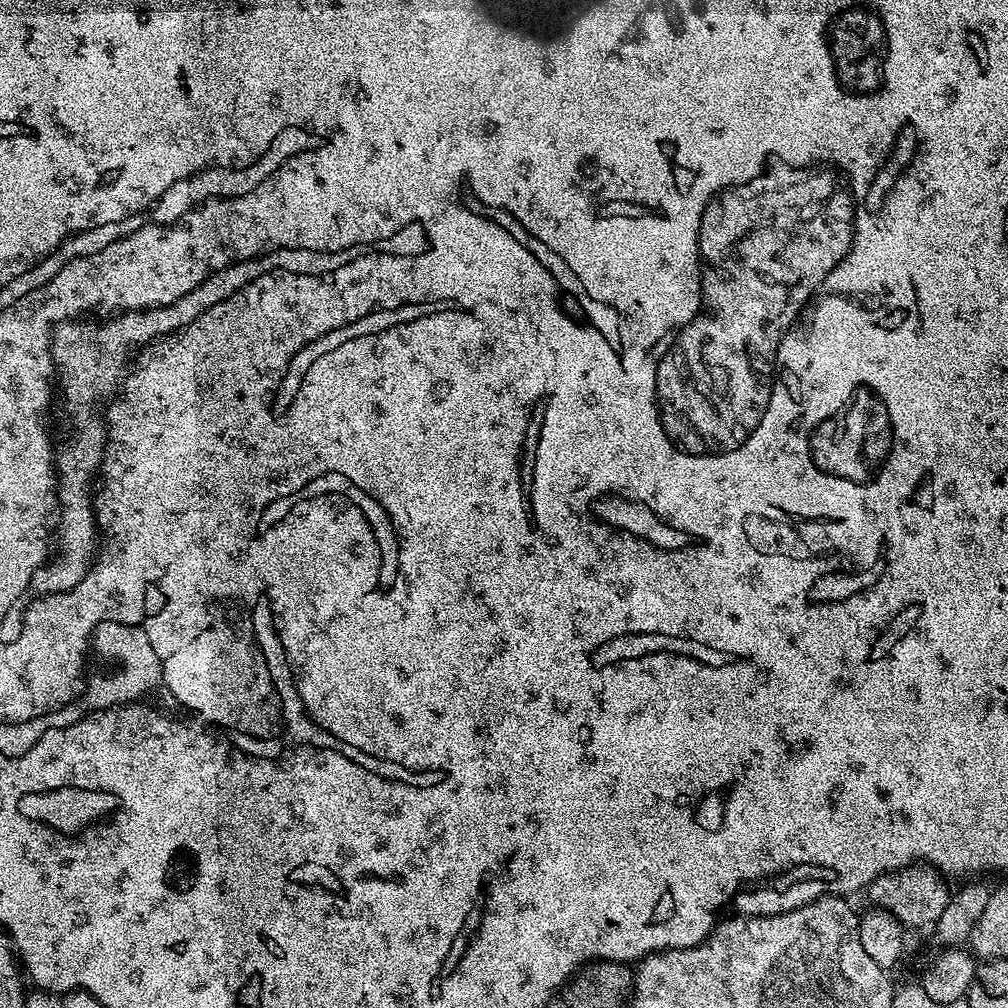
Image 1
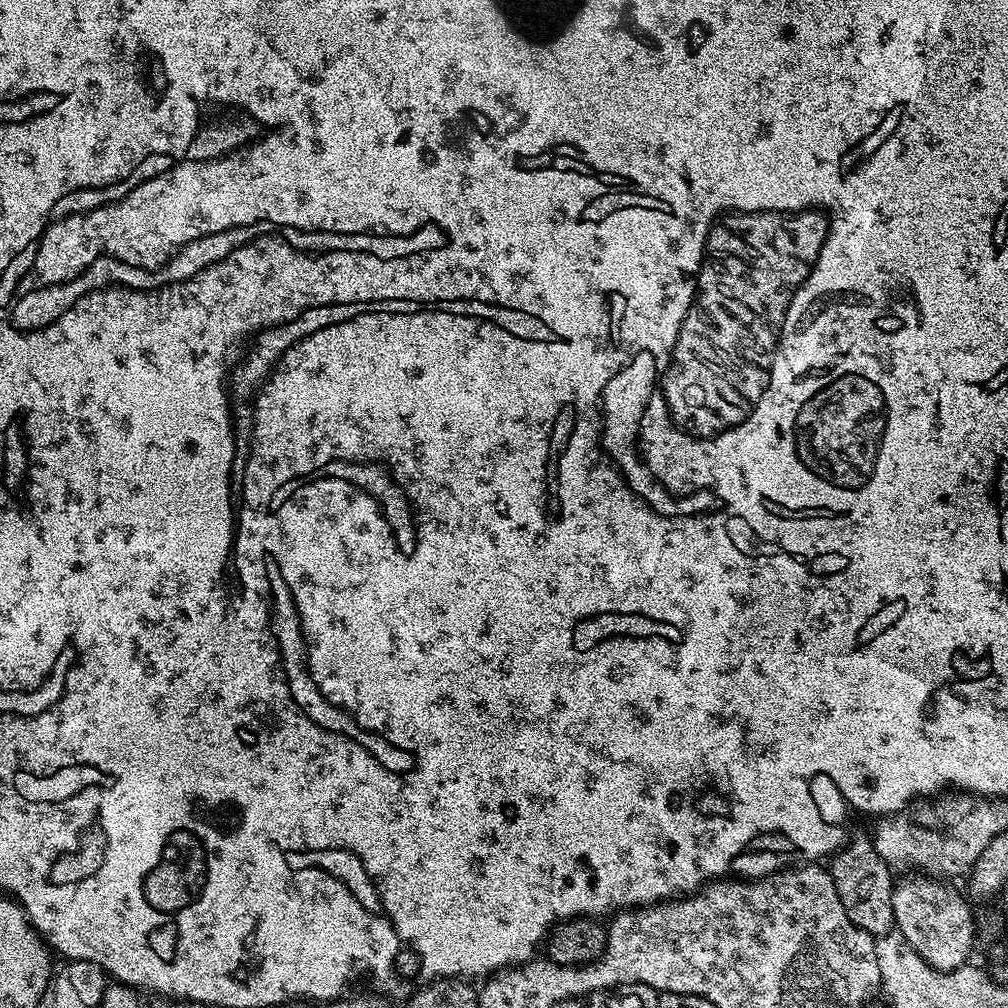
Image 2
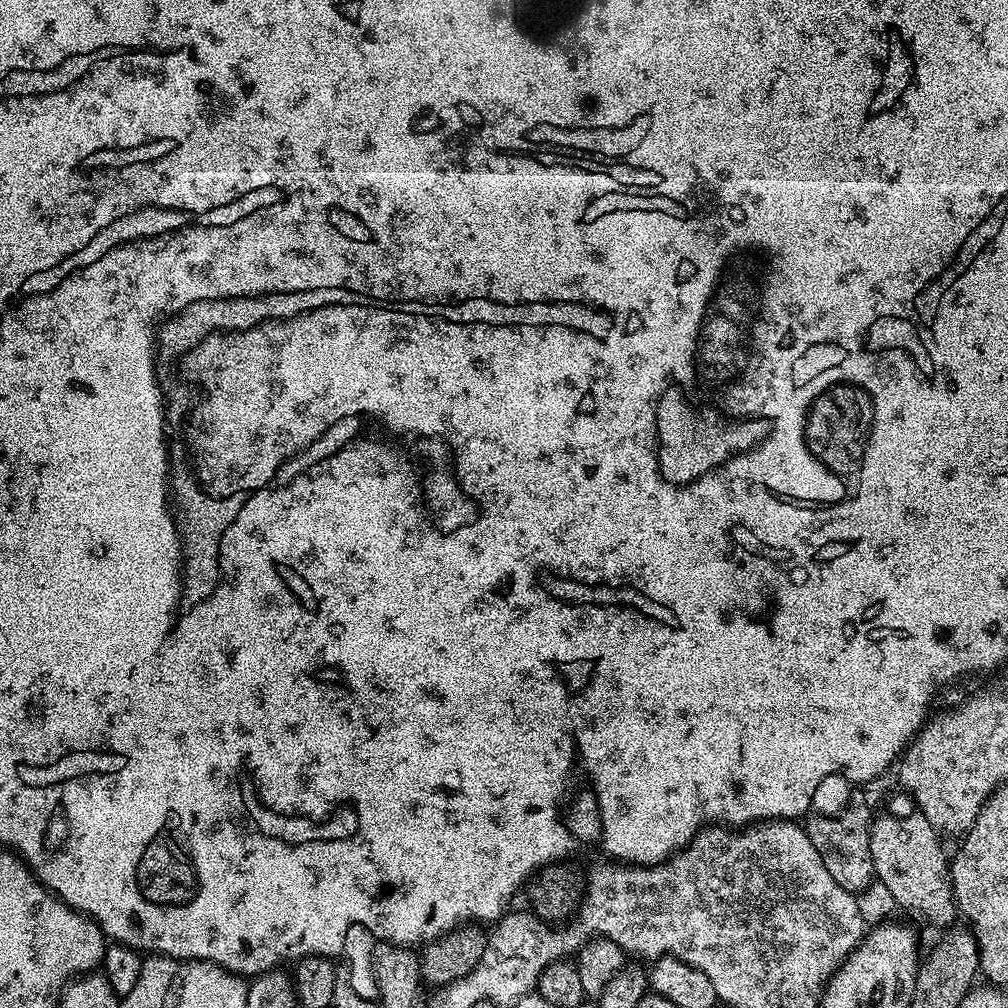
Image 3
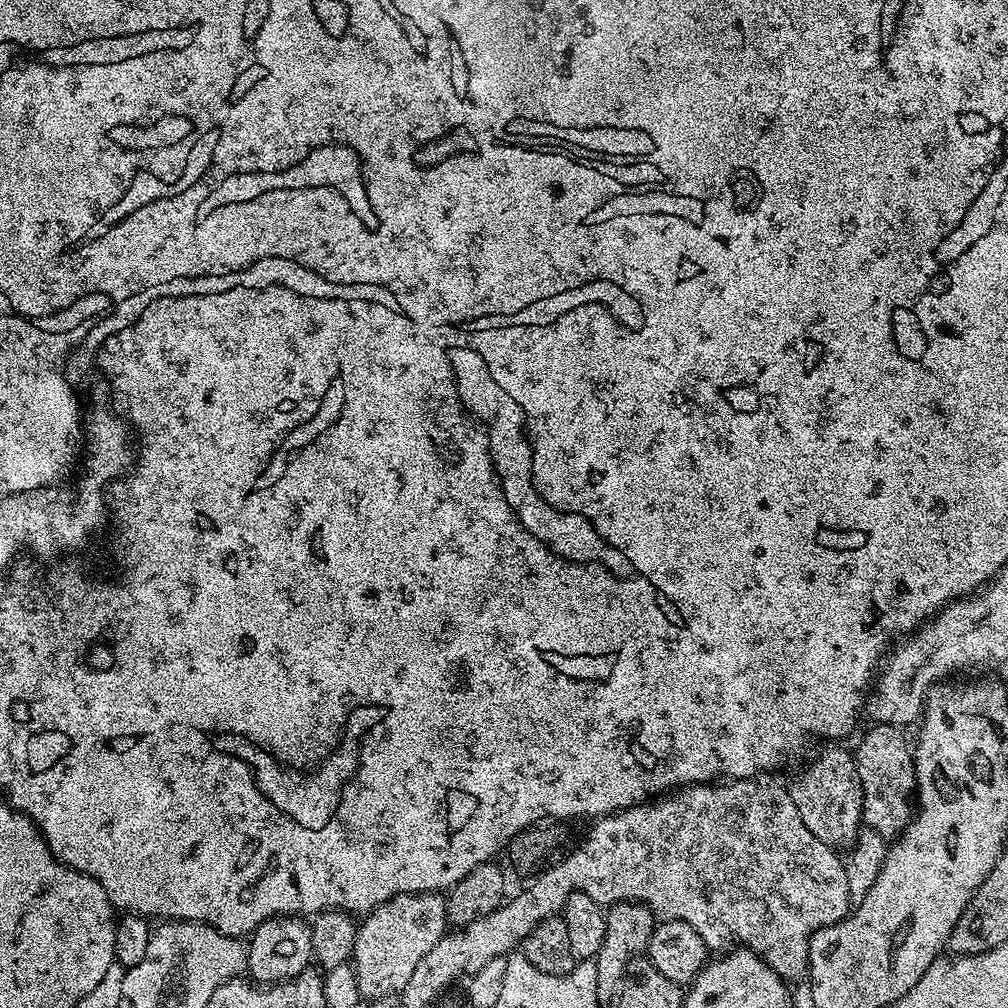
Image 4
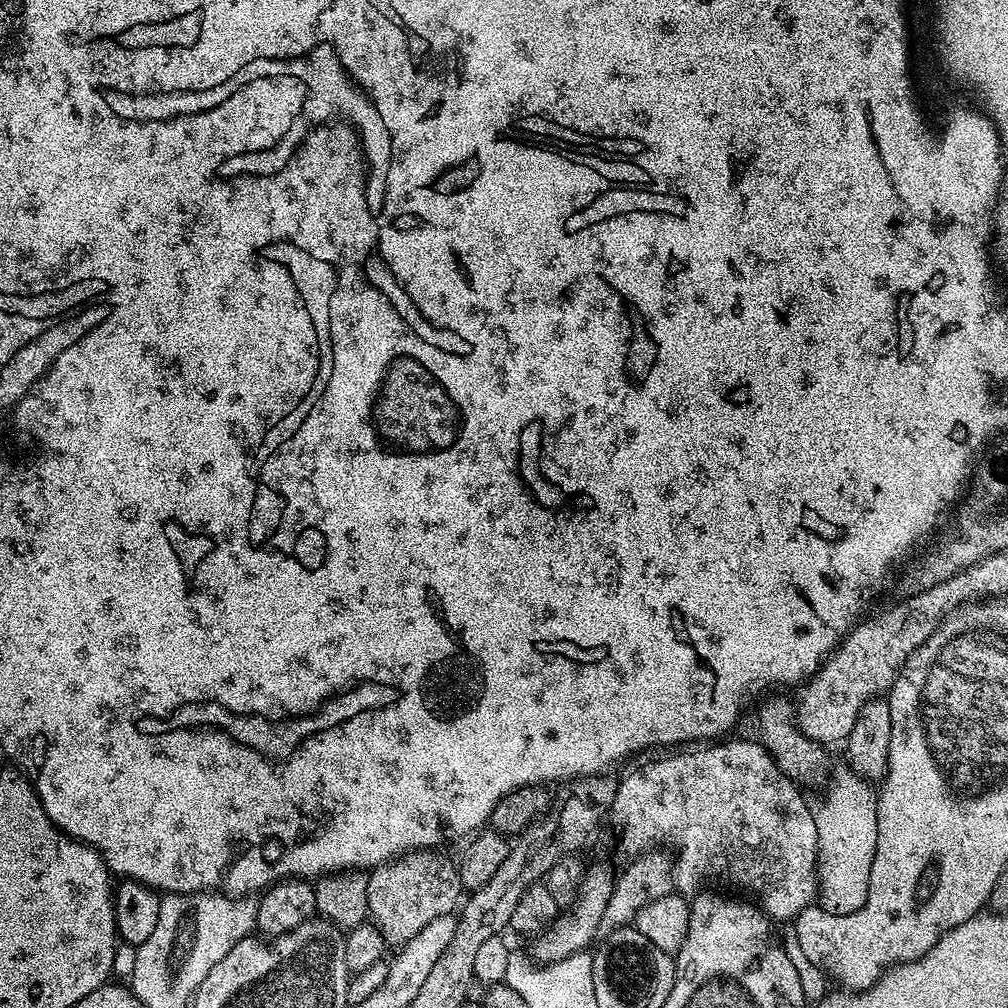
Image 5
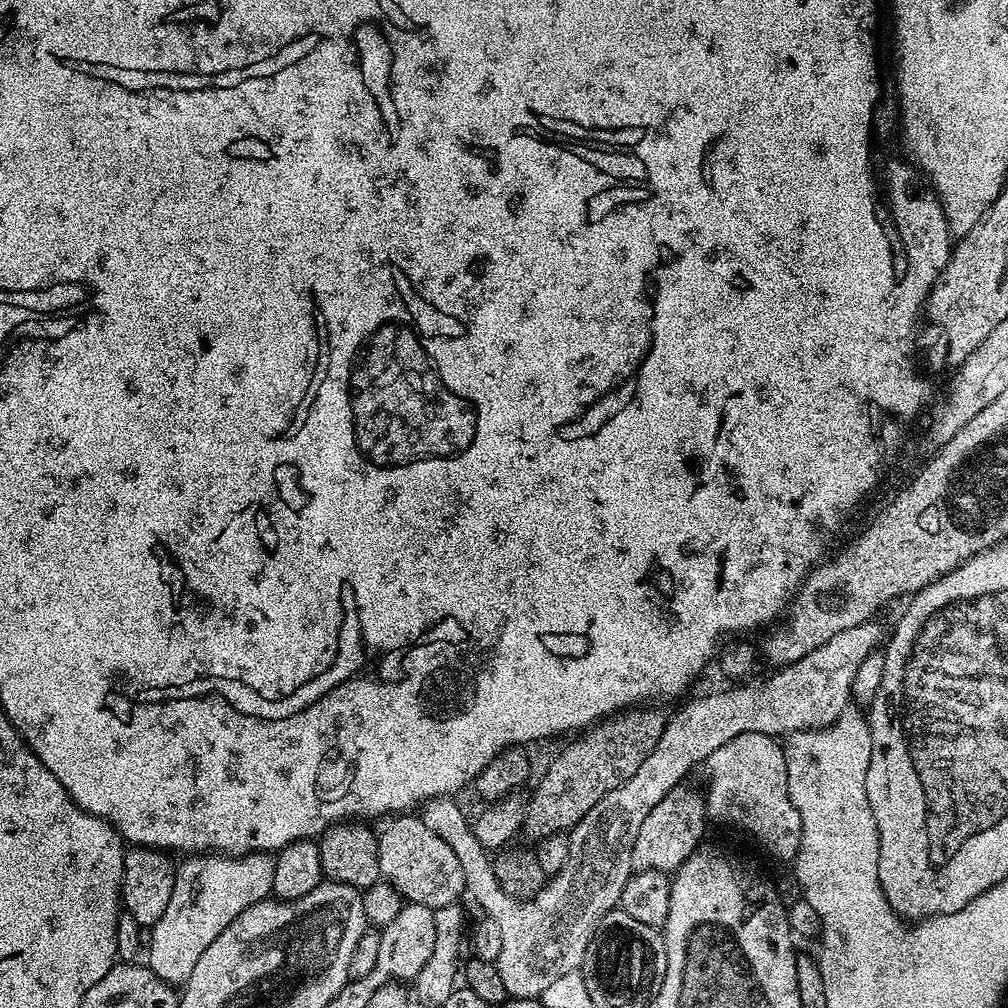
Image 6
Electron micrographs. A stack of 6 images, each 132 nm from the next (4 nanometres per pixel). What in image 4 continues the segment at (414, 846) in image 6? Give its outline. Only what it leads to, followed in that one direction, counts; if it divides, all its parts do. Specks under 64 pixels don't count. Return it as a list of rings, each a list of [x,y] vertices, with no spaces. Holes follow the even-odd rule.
[[[435,892],[395,896],[372,909],[363,920],[356,929],[352,960],[360,995],[364,998],[388,998],[403,993],[406,982],[418,970],[418,962],[438,946],[450,928],[448,901]]]

